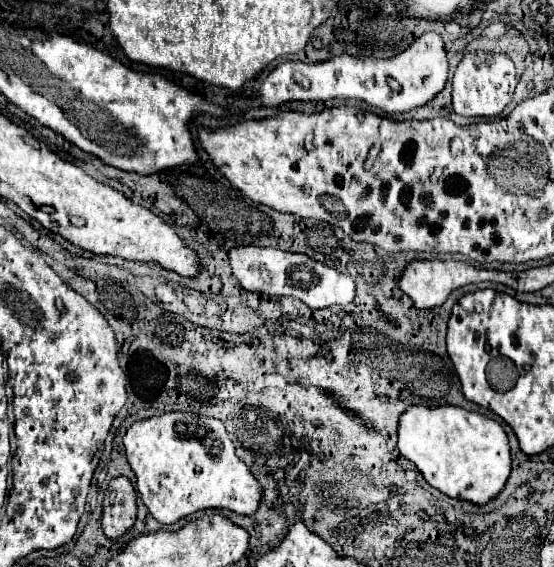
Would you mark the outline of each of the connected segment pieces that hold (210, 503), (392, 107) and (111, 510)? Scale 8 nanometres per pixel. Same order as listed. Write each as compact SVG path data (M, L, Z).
M166 412L134 422L126 436L126 458L138 474L138 492L160 524L174 524L198 510L224 508L236 514L254 514L262 502L262 486L250 468L236 456L224 424L216 418L200 420L186 412Z
M436 32L422 34L408 50L400 52L388 60L376 58L354 58L354 56L336 56L318 64L304 62L282 62L278 64L268 78L264 78L256 104L254 96L250 98L252 106L280 106L292 100L362 100L382 112L406 112L418 106L424 106L438 92L442 92L448 76L448 58L442 36Z
M116 476L108 492L104 496L104 512L102 512L102 528L106 538L112 542L120 540L136 522L136 490L130 480L124 476Z

